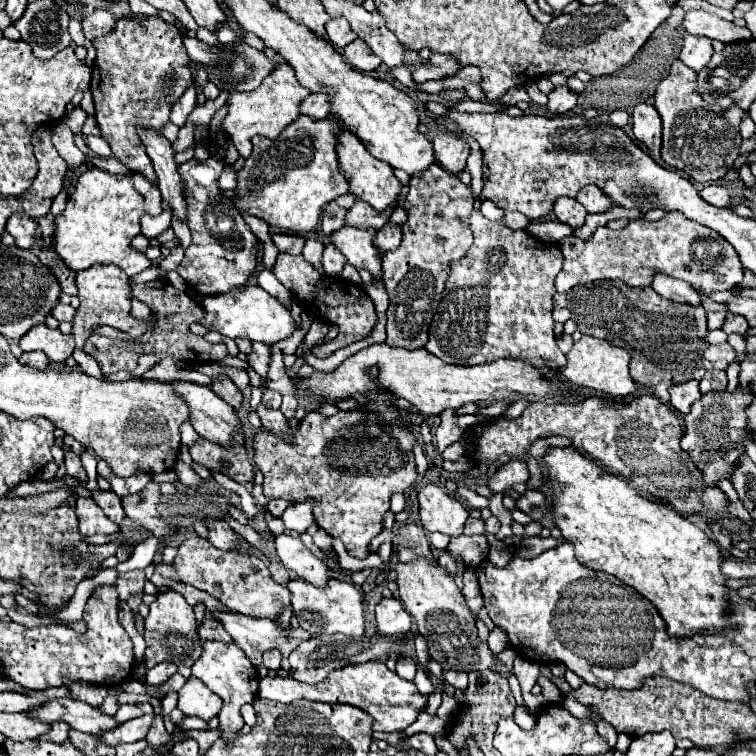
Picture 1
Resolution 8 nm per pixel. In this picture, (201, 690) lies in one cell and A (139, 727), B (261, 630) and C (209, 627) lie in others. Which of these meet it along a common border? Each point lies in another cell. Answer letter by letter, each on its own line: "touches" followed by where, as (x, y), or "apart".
A: apart
B: apart
C: apart

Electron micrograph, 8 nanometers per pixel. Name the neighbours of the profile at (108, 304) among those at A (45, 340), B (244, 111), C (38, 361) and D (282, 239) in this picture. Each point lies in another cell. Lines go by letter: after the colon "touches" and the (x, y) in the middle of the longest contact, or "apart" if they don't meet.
A: touches (74, 339)
B: apart
C: apart
D: apart

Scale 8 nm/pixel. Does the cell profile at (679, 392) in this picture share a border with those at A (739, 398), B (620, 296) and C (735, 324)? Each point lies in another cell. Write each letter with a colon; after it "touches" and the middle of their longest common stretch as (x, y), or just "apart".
A: touches (693, 403)
B: touches (682, 383)
C: apart

